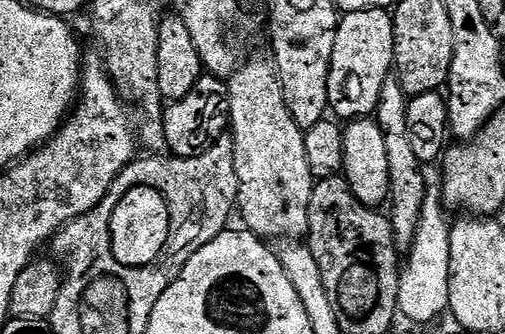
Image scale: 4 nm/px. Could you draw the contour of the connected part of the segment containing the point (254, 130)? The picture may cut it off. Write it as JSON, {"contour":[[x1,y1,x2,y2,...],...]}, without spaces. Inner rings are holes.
{"contour":[[248,58,226,80,229,93,229,109,231,121,229,134,235,143,233,161,239,178,239,197,237,211,243,214,242,226,252,235,264,240,295,241,306,236,309,225,307,206,315,188,317,179,309,169,309,157,305,157,304,128,293,121,289,109,285,105,285,93,281,89,278,70,270,58]]}

